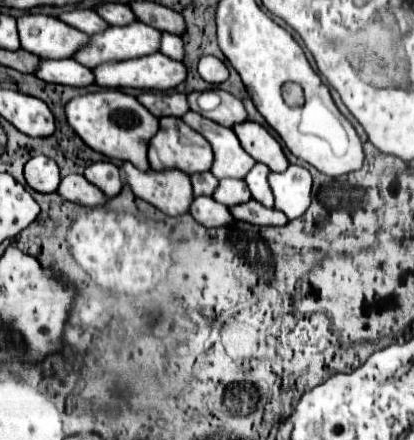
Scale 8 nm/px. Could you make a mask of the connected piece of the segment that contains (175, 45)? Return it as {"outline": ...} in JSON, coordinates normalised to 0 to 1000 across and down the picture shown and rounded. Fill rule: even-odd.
{"outline":[[[391,75],[391,89],[386,89],[386,120],[406,125],[411,134],[430,134],[440,139],[440,93],[435,93],[435,80],[415,80],[415,75]]]}

